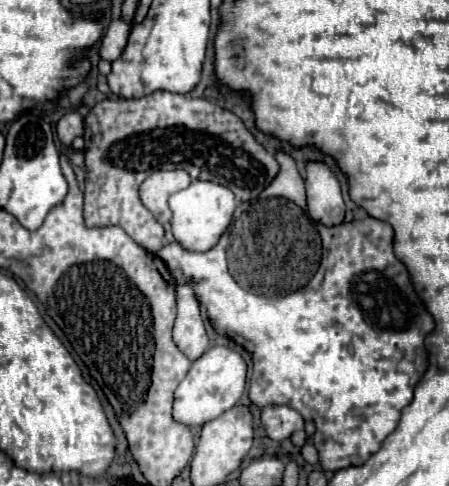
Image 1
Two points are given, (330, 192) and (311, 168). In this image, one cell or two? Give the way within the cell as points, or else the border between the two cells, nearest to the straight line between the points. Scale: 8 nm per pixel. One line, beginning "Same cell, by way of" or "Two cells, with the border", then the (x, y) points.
Same cell, by way of (323, 180)

